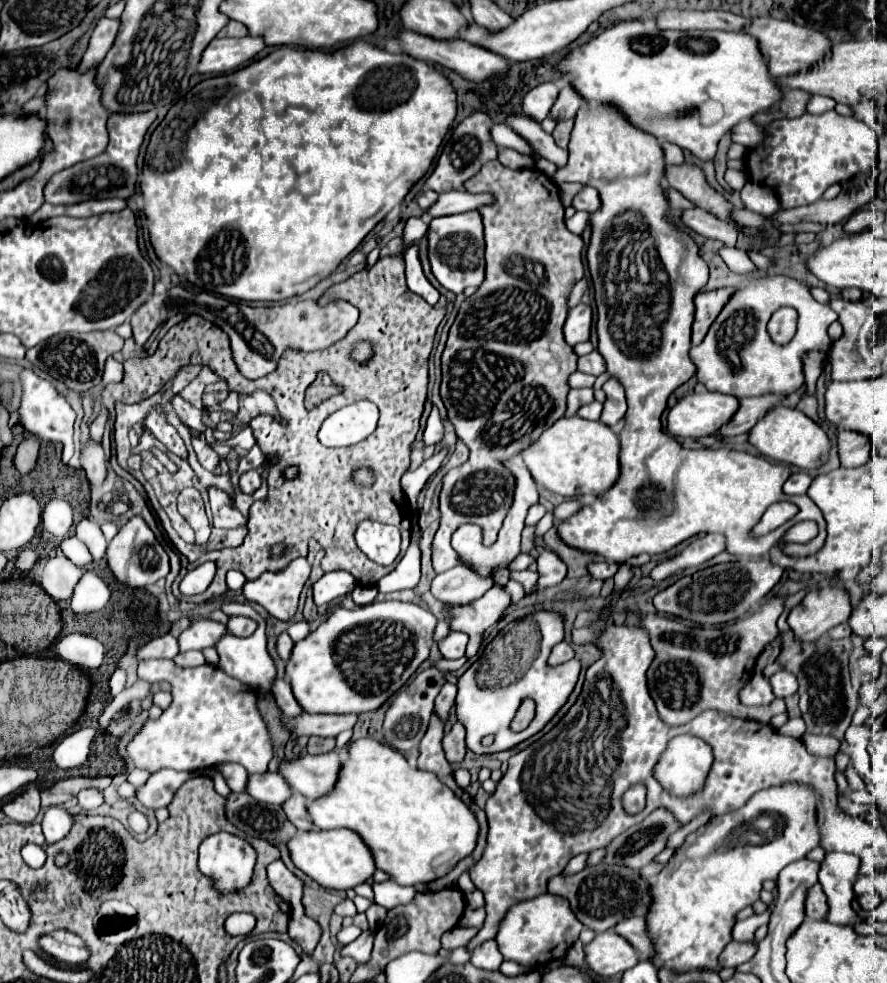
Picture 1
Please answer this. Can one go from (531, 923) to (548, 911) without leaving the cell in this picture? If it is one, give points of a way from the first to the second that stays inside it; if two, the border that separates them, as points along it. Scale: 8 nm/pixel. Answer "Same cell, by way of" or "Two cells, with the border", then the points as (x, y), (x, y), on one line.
Same cell, by way of (540, 921)

